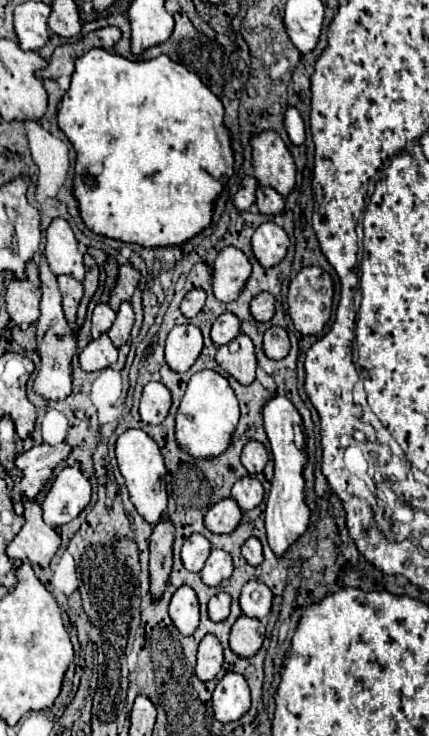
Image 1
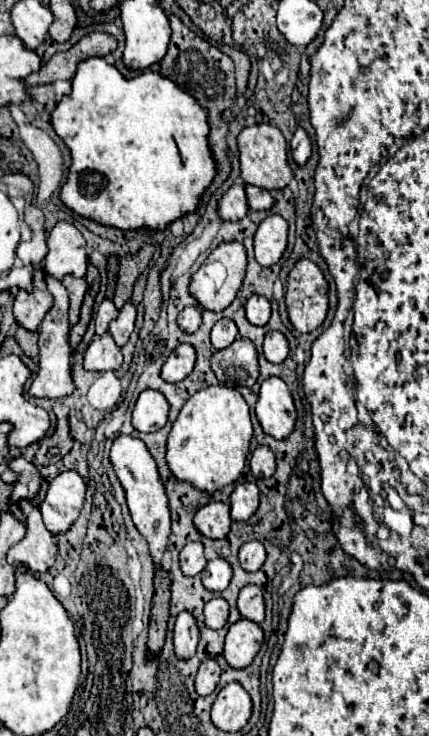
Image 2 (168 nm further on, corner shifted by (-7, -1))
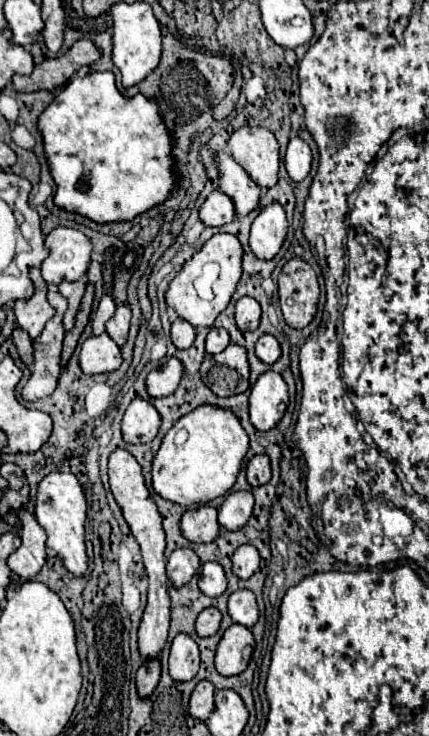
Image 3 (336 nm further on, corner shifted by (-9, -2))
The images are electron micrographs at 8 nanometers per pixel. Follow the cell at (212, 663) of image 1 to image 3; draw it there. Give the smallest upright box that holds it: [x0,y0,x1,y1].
[190,680,214,720]

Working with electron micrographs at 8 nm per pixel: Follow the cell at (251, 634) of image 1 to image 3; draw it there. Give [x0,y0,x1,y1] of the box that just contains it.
[216,624,254,676]

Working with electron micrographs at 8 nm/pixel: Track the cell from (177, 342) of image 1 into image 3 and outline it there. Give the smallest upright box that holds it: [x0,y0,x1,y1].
[146,358,184,398]

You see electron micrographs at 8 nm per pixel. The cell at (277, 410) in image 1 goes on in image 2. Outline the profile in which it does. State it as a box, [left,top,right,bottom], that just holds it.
[256,377,296,439]

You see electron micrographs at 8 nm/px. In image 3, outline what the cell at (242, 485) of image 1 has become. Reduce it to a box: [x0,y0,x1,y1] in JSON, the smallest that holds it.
[218,492,254,530]

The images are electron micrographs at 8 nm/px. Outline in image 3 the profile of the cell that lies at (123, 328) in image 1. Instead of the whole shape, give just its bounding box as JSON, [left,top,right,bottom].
[106,304,132,346]

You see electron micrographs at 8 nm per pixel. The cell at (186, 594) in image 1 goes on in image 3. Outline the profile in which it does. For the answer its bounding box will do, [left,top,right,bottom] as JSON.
[170,634,200,680]

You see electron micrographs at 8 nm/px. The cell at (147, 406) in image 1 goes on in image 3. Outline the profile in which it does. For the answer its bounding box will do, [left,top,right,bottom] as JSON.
[122,398,162,444]

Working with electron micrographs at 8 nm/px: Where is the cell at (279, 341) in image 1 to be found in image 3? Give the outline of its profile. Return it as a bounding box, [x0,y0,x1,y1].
[256,334,282,364]

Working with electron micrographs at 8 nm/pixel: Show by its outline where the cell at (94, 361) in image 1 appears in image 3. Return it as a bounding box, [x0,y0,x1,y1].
[80,332,120,374]

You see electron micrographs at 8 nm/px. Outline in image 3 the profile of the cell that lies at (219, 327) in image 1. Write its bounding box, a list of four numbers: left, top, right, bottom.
[206,328,230,354]

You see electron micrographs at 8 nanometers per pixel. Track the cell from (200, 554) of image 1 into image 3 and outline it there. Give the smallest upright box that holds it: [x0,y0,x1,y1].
[166,548,202,586]

